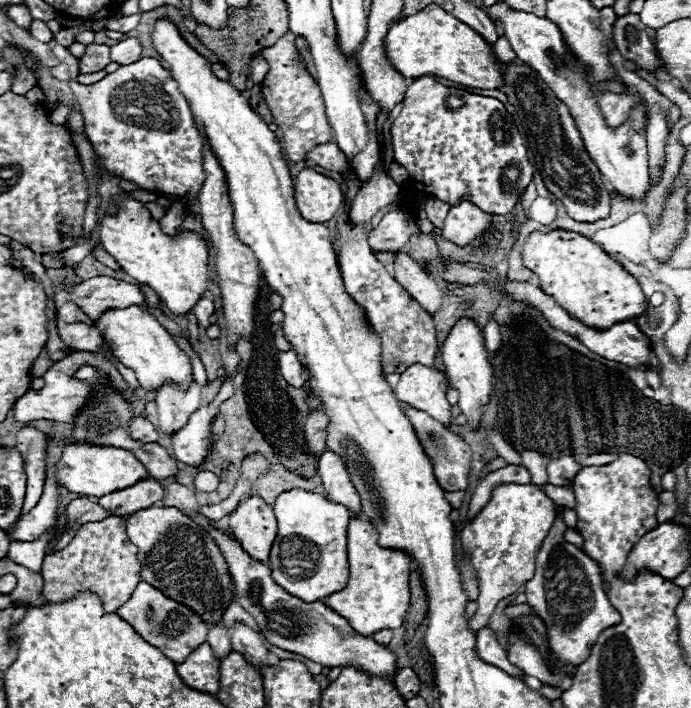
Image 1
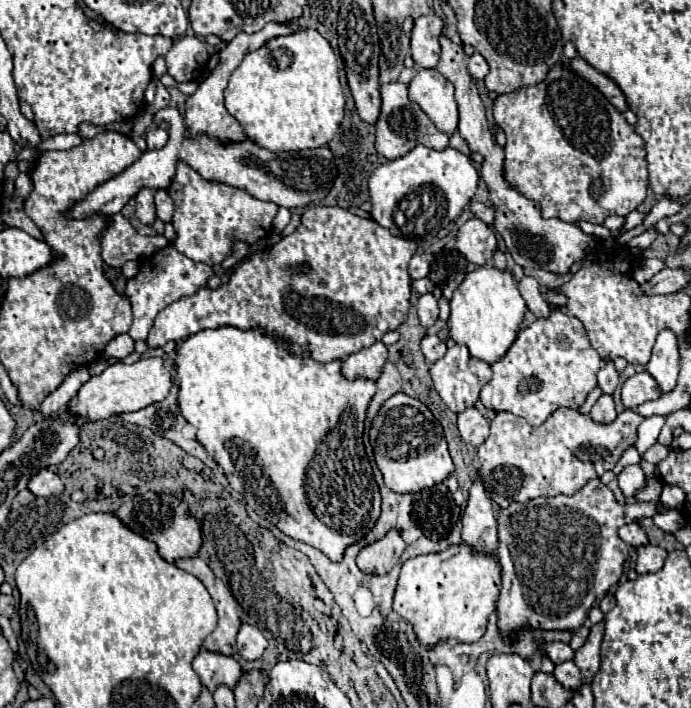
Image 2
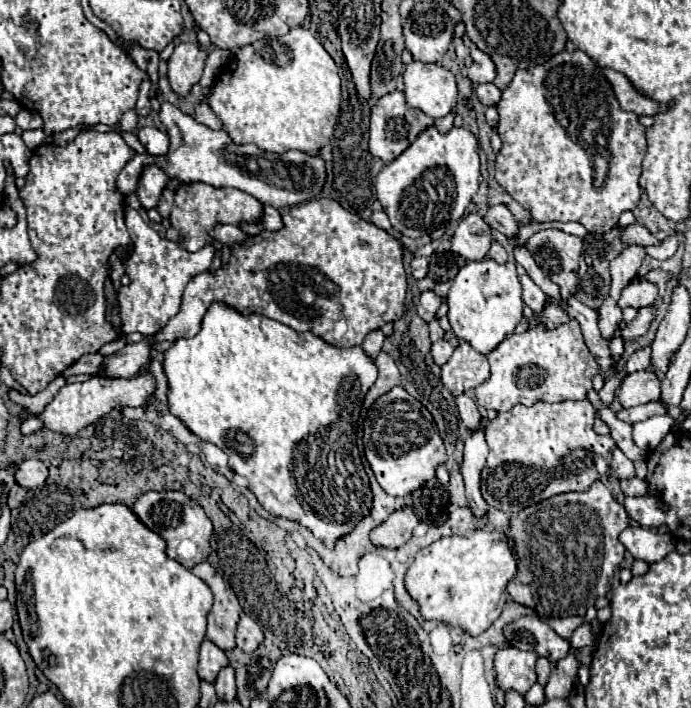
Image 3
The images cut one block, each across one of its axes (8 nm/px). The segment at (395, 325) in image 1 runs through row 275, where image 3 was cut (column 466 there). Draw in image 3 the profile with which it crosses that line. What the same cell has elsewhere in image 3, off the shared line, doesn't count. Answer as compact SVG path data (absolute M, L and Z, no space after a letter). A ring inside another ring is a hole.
M460 342L450 362L442 366L442 382L454 394L462 394L468 388L476 388L490 376L490 366L484 354L476 352L468 342Z

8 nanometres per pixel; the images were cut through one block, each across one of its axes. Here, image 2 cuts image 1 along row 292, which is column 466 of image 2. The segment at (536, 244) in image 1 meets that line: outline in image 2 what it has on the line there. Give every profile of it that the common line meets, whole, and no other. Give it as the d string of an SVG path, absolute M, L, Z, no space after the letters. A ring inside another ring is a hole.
M458 544L440 554L424 554L408 560L398 578L392 610L412 624L416 640L426 650L446 640L472 644L484 636L488 616L496 612L498 592L498 558L478 556L470 546Z

